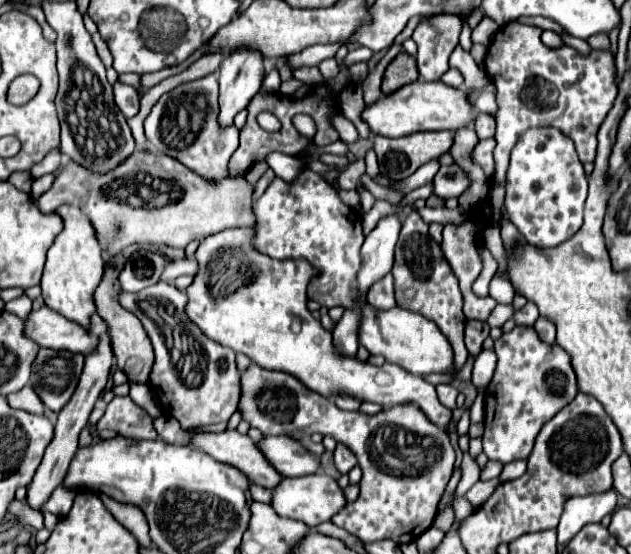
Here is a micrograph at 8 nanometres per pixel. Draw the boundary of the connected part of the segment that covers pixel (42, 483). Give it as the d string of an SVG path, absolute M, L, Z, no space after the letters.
M104 330L98 336L96 348L90 354L86 354L84 372L80 376L80 382L78 382L78 388L76 388L74 396L68 400L66 408L62 408L58 412L58 420L56 420L56 426L54 426L54 440L48 444L46 454L44 454L36 474L34 474L34 480L28 486L28 504L30 504L30 508L38 510L50 498L54 488L62 482L62 476L66 476L66 468L70 466L70 460L74 458L74 450L78 450L78 434L88 424L88 416L90 416L96 400L100 398L102 390L106 388L108 374L110 374L110 368L112 368L112 358L114 358L114 354L112 354L112 346L110 346L110 336Z

